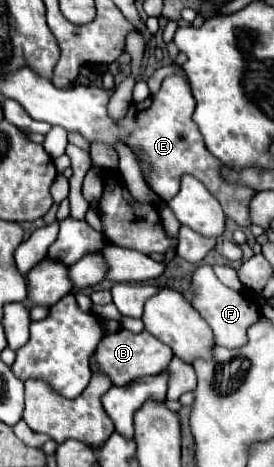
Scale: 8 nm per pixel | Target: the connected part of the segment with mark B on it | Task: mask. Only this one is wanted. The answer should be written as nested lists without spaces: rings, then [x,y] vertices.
[[[121,329],[117,333],[107,333],[101,343],[97,345],[95,351],[95,361],[97,361],[97,369],[101,373],[105,373],[113,385],[121,387],[131,383],[133,379],[139,377],[147,377],[147,375],[157,375],[159,371],[165,371],[169,367],[169,361],[173,359],[173,351],[171,347],[167,347],[165,343],[157,341],[151,333],[143,331],[139,335]]]

